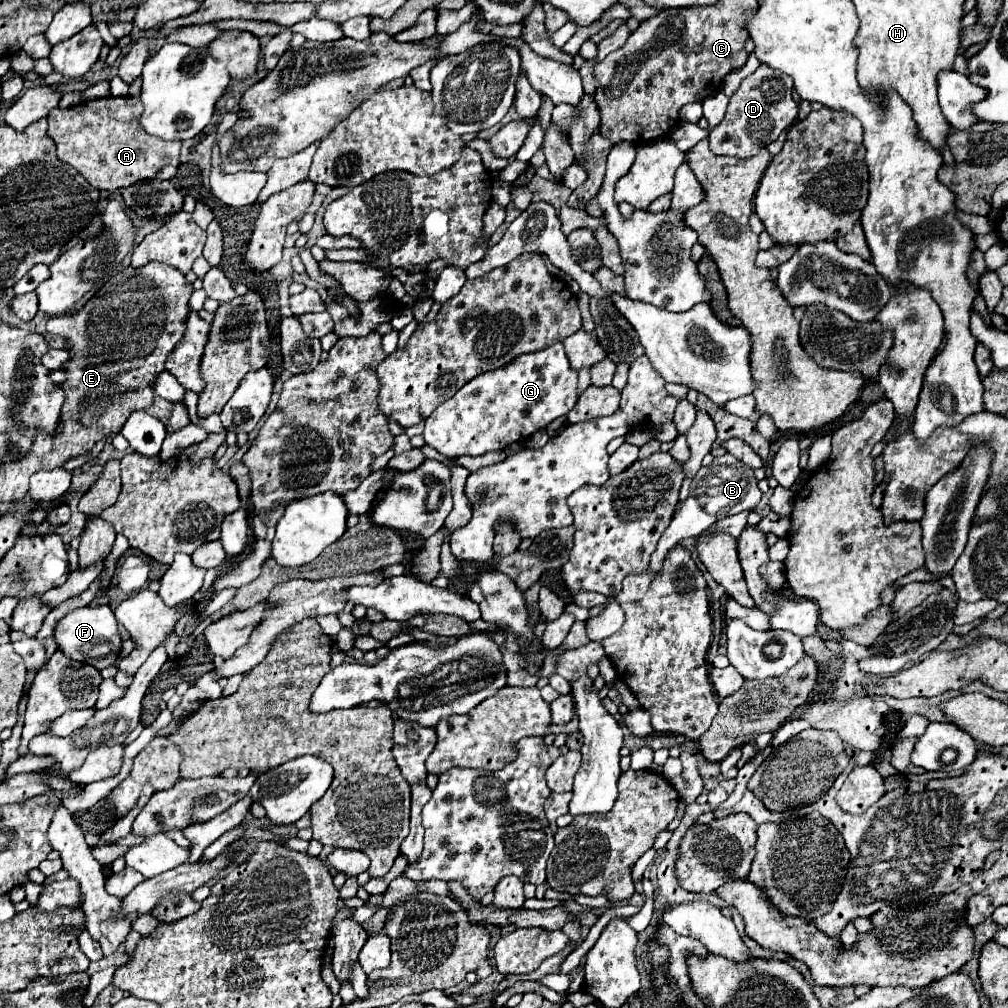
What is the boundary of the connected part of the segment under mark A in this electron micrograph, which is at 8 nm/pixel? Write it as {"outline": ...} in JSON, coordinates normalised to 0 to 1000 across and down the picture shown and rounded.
{"outline":[[[100,96],[92,100],[80,100],[74,106],[66,108],[51,108],[49,110],[49,136],[57,144],[57,156],[74,166],[94,188],[108,188],[114,189],[118,186],[128,186],[142,178],[170,178],[178,166],[178,140],[162,140],[158,136],[152,136],[144,132],[144,128],[138,124],[136,116],[142,112],[140,100],[132,96]]]}

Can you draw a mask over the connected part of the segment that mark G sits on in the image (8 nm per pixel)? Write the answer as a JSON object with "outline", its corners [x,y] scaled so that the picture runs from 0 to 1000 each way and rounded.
{"outline":[[[555,338],[545,346],[511,354],[497,366],[469,374],[422,416],[420,436],[441,453],[475,453],[525,436],[553,414],[563,412],[570,400],[572,370],[564,364],[559,338]]]}

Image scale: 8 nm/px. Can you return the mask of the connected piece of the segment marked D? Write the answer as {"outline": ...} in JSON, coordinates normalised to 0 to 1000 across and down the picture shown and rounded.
{"outline":[[[755,63],[747,74],[735,80],[733,88],[723,98],[717,120],[705,128],[705,150],[721,156],[747,156],[755,146],[769,140],[775,130],[787,124],[787,120],[791,118],[791,110],[793,106],[787,100],[785,76],[771,72],[771,68],[763,68],[763,64]]]}

